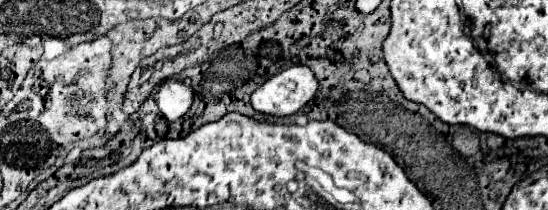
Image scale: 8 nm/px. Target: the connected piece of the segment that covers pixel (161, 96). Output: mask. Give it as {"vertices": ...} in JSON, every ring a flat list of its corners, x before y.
{"vertices":[[168,79,166,83,162,83,158,87,156,103,160,107,160,113,170,123,174,123,176,119,180,119,192,107,192,103,194,103,194,87,190,83,184,83,184,81]]}

